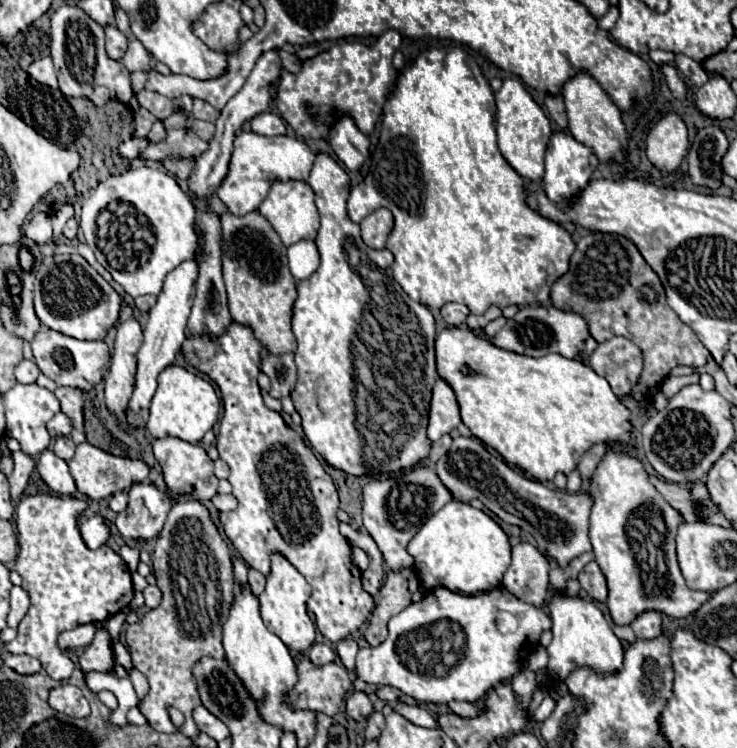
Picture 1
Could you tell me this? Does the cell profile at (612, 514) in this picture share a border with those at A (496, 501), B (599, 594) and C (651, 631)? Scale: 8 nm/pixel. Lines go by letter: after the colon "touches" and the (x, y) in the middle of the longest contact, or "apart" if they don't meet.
A: touches (589, 518)
B: touches (605, 578)
C: touches (644, 614)

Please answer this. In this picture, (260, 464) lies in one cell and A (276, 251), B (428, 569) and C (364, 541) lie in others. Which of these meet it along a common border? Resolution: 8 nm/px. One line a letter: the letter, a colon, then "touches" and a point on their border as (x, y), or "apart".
A: touches (252, 332)
B: apart
C: touches (340, 530)

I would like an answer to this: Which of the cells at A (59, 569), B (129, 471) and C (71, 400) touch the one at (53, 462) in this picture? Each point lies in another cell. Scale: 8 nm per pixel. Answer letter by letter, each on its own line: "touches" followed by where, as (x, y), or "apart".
A: touches (61, 495)
B: touches (72, 476)
C: apart

